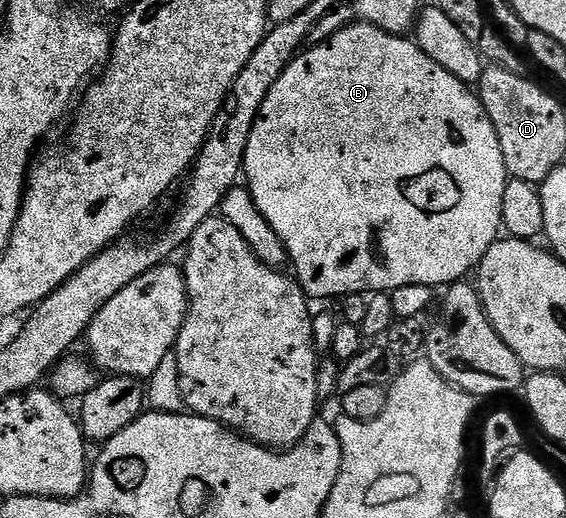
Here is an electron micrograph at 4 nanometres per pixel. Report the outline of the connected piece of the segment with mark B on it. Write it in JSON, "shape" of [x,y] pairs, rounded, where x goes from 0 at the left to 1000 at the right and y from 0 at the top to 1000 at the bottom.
{"shape":[[[638,41],[613,44],[608,56],[580,71],[580,79],[542,89],[519,108],[502,141],[495,141],[488,164],[473,172],[466,203],[459,203],[452,241],[445,241],[428,328],[433,359],[445,388],[452,388],[452,403],[459,403],[459,411],[466,411],[466,427],[488,442],[488,458],[495,458],[502,473],[511,514],[519,514],[518,529],[527,541],[527,552],[549,579],[583,577],[588,569],[610,573],[693,564],[714,550],[786,556],[822,541],[823,529],[829,523],[832,529],[843,517],[855,488],[862,488],[889,444],[887,390],[898,344],[890,295],[883,295],[883,264],[876,264],[876,249],[843,181],[804,145],[792,141],[792,133],[770,125],[770,118],[744,98],[730,73],[689,68],[678,56],[664,56]]]}

